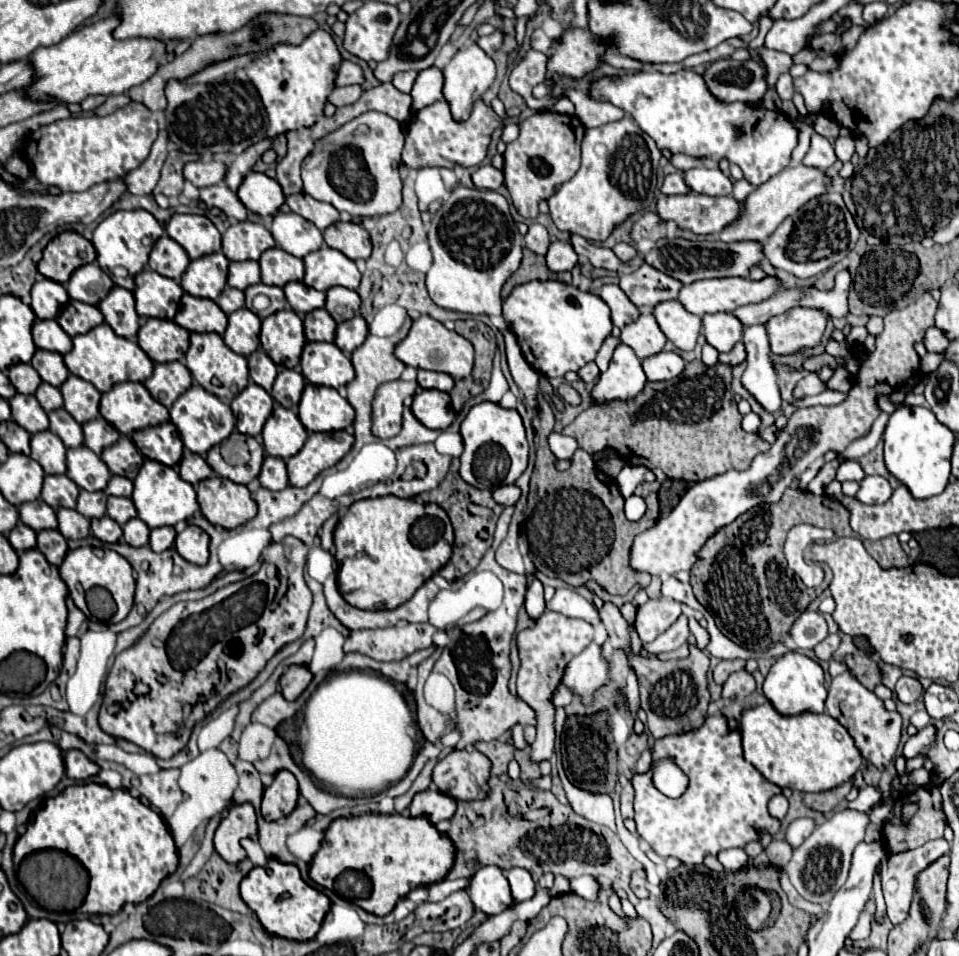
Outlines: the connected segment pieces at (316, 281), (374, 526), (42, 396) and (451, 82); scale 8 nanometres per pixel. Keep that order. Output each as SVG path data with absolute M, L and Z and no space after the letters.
M328 246L310 252L304 258L304 264L306 264L306 274L302 282L310 288L328 290L332 286L344 286L356 290L360 284L360 272L356 264L342 252L332 250Z
M382 496L354 502L334 532L338 586L344 600L362 610L392 610L436 574L452 556L454 532L438 504Z
M42 382L36 390L36 400L40 402L40 406L46 410L46 412L52 412L56 408L62 406L62 396L60 396L60 390L56 386L50 386L48 382Z
M476 44L468 46L464 50L458 50L452 56L452 60L448 62L448 66L444 68L444 88L442 88L442 94L444 94L444 100L450 106L452 118L458 120L458 122L468 120L474 104L492 86L494 78L496 78L496 66L494 66L494 62Z

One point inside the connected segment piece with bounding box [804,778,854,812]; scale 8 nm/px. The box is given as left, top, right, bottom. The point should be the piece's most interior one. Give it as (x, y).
(824, 801)

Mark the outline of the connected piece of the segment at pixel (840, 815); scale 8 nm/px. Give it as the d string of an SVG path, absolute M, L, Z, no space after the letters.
M850 808L840 810L824 824L816 826L814 832L804 840L804 844L794 850L792 860L786 864L786 874L802 898L822 906L826 906L832 900L832 896L842 888L842 884L848 878L852 852L856 844L864 840L868 822L868 814L864 812Z

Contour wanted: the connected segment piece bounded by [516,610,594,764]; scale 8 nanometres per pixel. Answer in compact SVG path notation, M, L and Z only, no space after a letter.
M546 610L532 628L522 630L518 634L518 650L520 650L520 670L518 670L518 696L536 710L538 716L538 736L532 744L530 760L540 764L542 760L550 760L554 752L554 704L552 694L562 680L566 664L580 654L594 638L594 628L584 620L574 620L558 612Z

